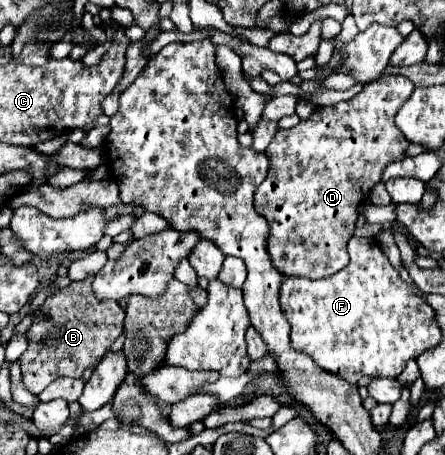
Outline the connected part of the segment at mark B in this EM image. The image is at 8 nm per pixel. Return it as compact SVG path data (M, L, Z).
M91 278L72 281L67 288L59 290L55 296L47 298L45 304L35 310L33 324L27 330L29 346L19 358L23 386L39 396L39 392L61 376L81 378L83 372L93 366L107 348L113 346L123 330L125 312L115 300L97 300L91 294Z

